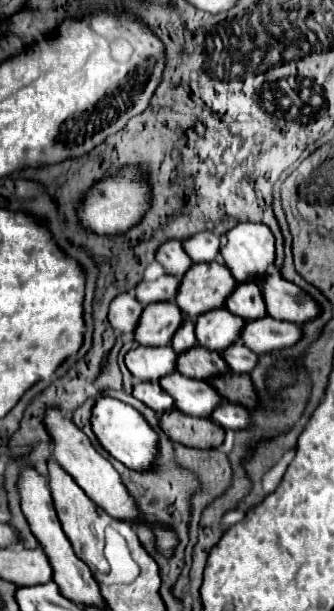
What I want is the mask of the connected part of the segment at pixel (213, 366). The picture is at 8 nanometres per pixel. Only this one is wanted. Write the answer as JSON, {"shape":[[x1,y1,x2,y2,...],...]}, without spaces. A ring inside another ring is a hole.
{"shape":[[198,346,186,352,186,356,178,356,178,372,188,378,210,380,228,374,230,366,218,352,206,352,206,348]]}

